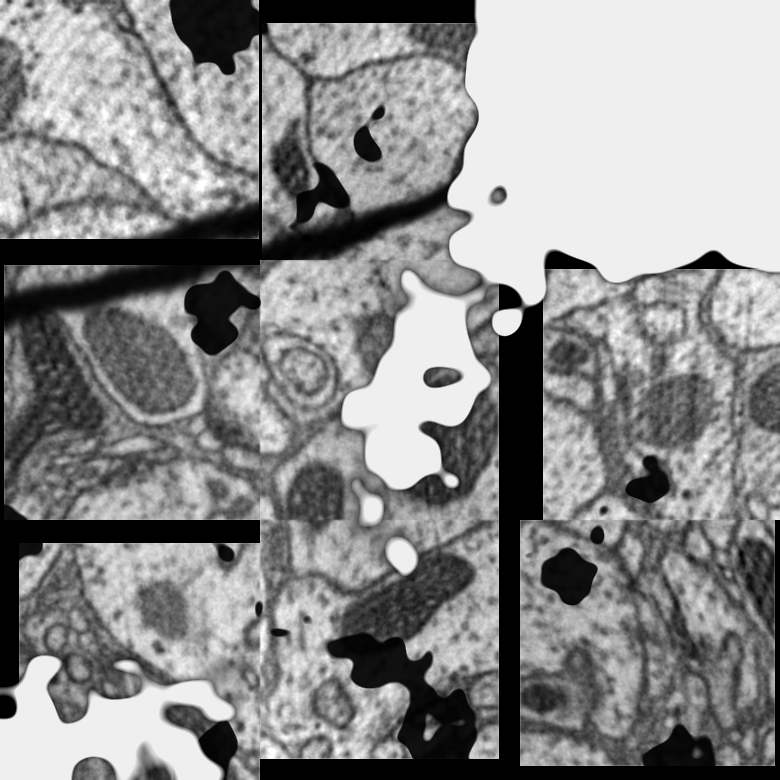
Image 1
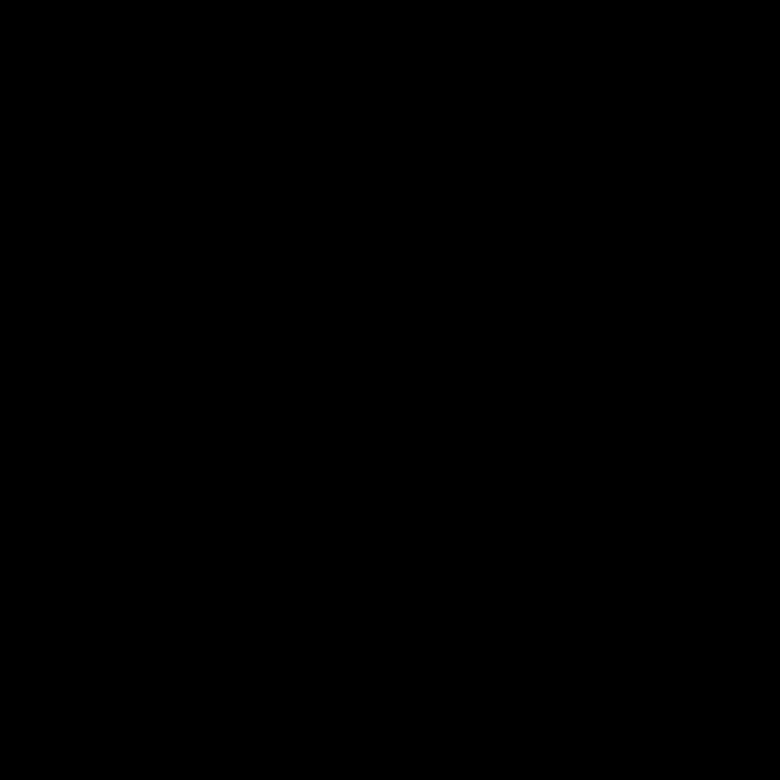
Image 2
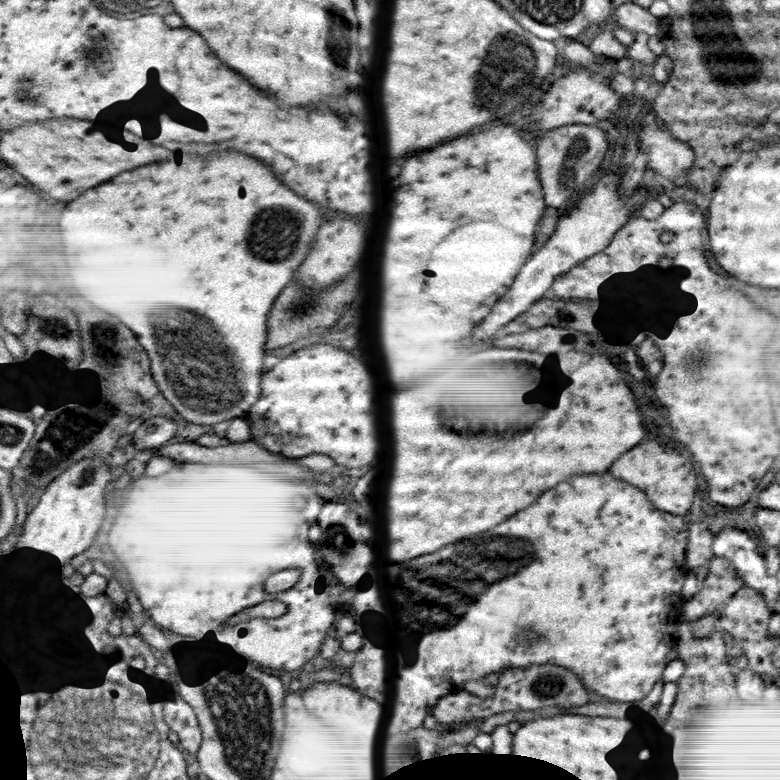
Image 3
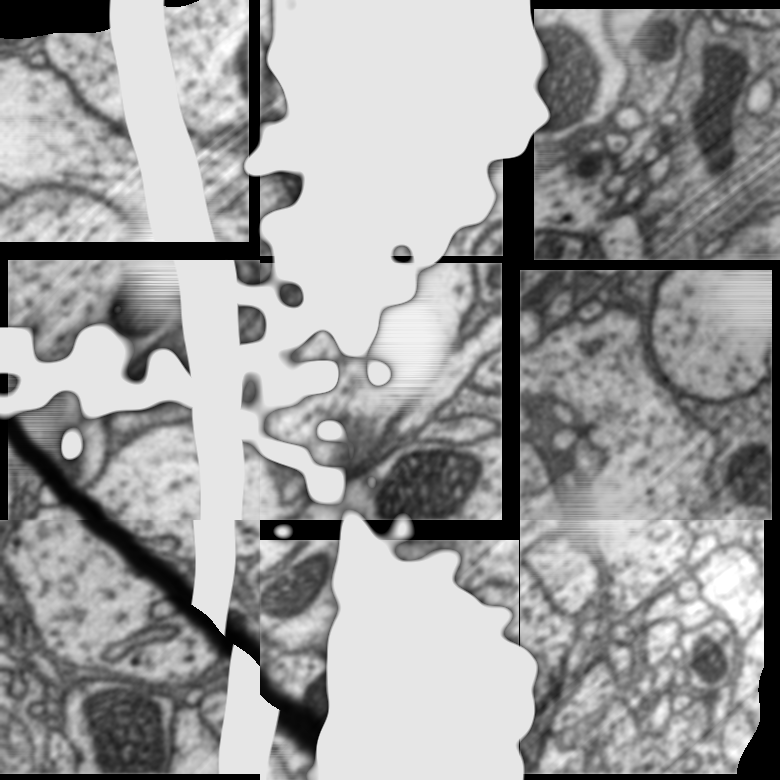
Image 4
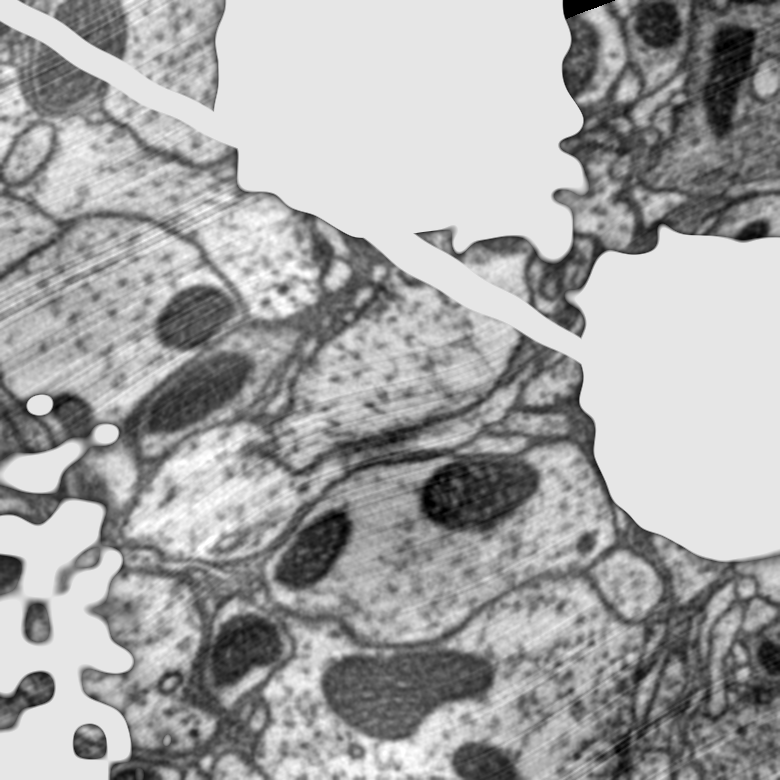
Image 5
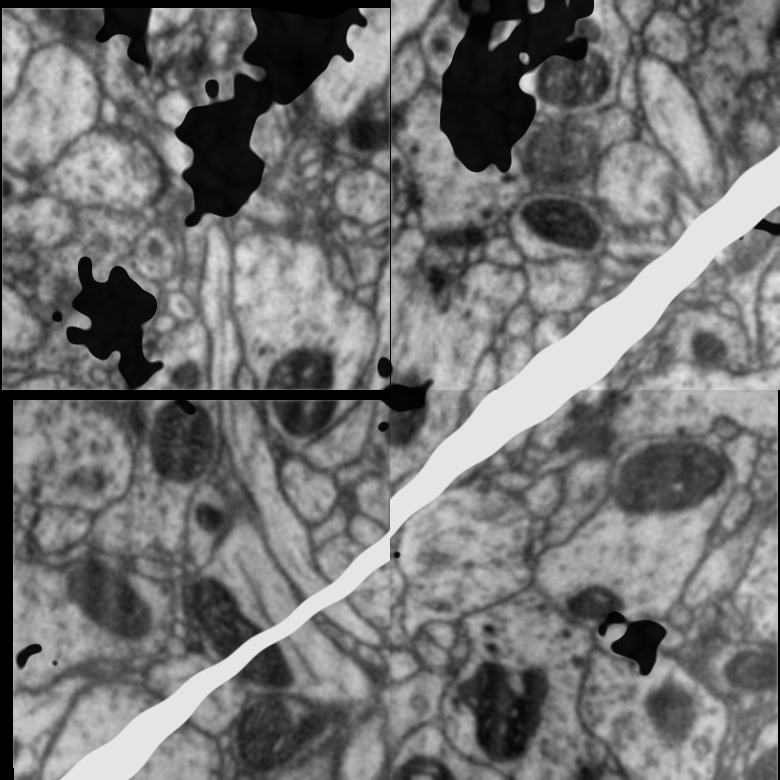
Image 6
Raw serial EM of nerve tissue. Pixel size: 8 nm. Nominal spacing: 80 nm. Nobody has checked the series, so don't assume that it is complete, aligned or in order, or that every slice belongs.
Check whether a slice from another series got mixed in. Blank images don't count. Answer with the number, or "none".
6

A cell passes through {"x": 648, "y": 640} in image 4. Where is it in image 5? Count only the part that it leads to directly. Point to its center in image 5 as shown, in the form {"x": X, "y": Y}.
{"x": 727, "y": 628}

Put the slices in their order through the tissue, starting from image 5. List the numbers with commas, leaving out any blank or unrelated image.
5, 4, 3, 1

